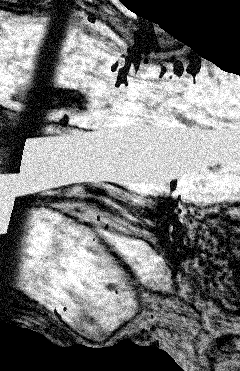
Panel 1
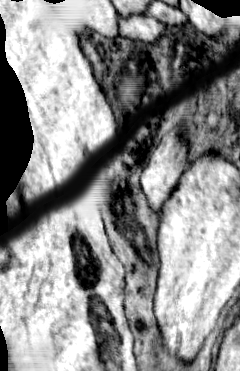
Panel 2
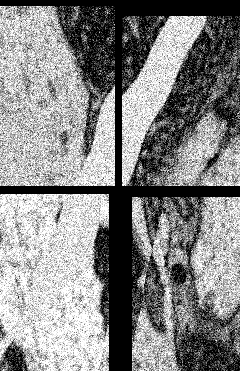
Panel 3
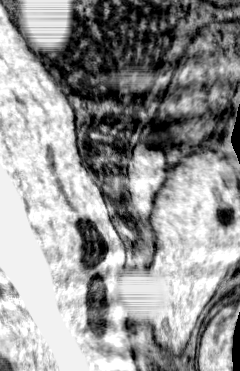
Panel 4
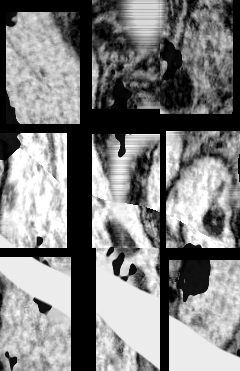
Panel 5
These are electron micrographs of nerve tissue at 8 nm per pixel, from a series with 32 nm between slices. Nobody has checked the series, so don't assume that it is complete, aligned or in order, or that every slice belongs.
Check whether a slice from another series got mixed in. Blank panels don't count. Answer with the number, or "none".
none

